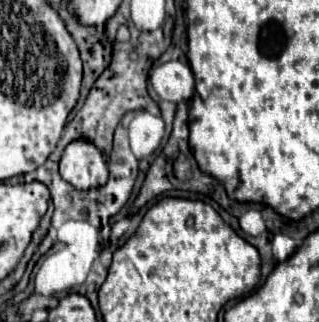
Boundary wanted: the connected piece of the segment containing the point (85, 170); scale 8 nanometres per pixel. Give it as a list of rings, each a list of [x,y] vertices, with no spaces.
[[[76,138],[62,152],[60,174],[74,188],[88,190],[102,186],[108,180],[108,166],[92,140]]]

